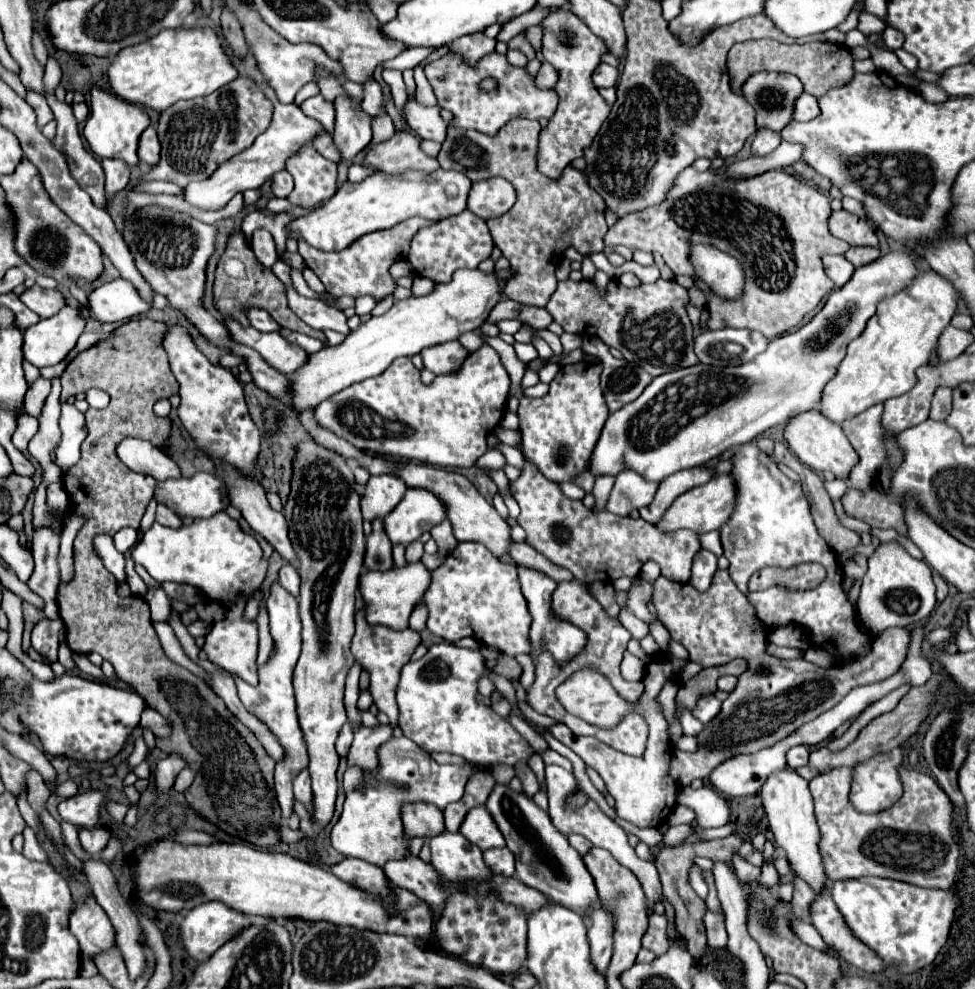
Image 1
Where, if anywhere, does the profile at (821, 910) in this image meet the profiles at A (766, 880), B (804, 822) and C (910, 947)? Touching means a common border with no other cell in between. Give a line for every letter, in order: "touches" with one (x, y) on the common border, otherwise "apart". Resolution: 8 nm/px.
A: apart
B: touches (823, 890)
C: touches (854, 933)

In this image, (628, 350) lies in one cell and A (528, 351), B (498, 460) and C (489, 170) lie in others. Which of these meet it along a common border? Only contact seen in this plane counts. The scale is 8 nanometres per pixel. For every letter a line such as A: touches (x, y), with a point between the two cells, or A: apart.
A: apart
B: apart
C: touches (551, 294)

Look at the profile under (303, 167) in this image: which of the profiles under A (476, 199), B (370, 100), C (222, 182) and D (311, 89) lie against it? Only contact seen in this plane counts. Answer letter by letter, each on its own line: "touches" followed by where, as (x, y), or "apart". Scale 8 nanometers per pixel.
A: apart
B: apart
C: touches (295, 154)
D: apart

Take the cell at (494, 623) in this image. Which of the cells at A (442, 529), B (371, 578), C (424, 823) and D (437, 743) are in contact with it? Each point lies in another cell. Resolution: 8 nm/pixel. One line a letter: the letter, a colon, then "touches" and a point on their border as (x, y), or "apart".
A: touches (452, 550)
B: touches (426, 589)
C: apart
D: touches (507, 655)

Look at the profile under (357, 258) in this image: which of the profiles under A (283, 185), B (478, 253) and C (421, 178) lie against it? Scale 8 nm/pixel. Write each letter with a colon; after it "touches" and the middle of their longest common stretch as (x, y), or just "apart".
A: apart
B: touches (414, 236)
C: touches (362, 234)

